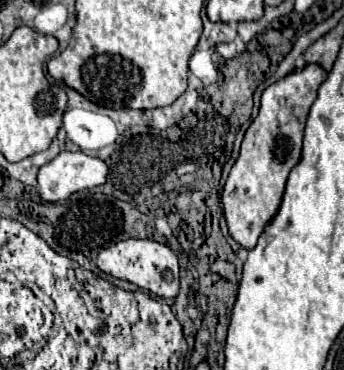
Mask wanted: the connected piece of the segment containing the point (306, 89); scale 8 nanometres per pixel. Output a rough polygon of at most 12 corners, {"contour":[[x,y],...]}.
{"contour":[[328,71],[266,87],[222,193],[228,231],[256,245],[278,211]]}

